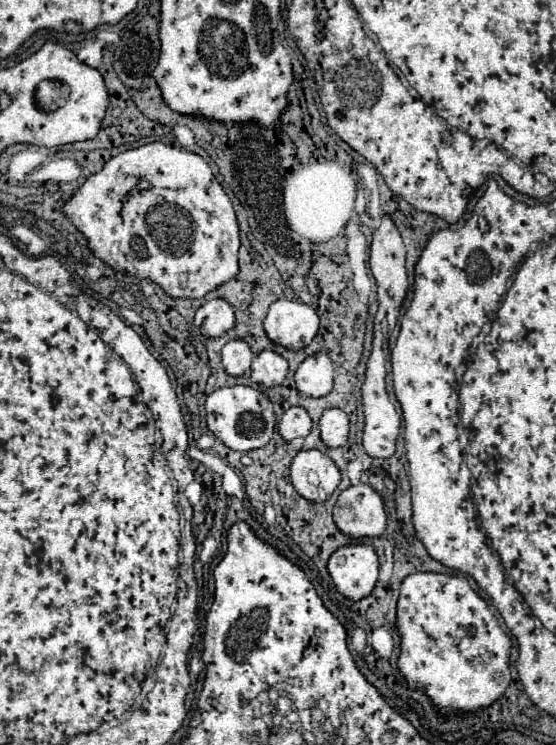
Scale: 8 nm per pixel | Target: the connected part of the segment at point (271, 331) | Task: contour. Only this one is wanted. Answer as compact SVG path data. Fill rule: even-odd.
M277 300L265 318L267 336L285 348L307 346L319 330L317 312L299 300Z

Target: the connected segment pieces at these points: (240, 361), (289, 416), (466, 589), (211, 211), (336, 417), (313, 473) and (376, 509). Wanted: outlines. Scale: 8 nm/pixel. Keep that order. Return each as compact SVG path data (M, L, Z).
M229 340L223 346L223 368L231 376L241 376L253 360L253 352L245 340Z
M291 406L281 422L279 422L279 434L283 436L283 440L293 440L293 438L305 438L311 432L311 416L307 414L305 408L301 406Z
M437 572L409 574L401 584L397 602L397 630L401 634L399 672L407 678L411 688L421 688L439 710L479 710L495 702L511 682L509 650L511 640L501 630L497 618L487 602L461 576L447 576Z
M149 142L121 152L111 158L101 172L87 178L87 182L61 210L77 226L77 230L87 236L89 248L97 258L119 268L123 266L119 256L123 252L127 268L137 278L153 280L171 298L203 298L207 292L235 278L239 272L239 224L235 208L223 186L215 180L211 166L199 154L179 150L163 142Z
M329 408L323 412L319 420L319 430L321 430L321 440L327 446L339 448L347 442L349 436L349 416L339 408Z
M301 450L291 462L291 480L295 490L311 500L325 502L341 482L337 464L321 450Z
M355 484L343 490L333 508L335 524L353 538L381 536L387 526L383 498L369 484Z

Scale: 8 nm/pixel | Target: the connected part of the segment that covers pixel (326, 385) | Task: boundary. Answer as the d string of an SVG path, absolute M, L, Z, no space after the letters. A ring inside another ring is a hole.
M327 352L307 356L295 372L297 390L313 398L327 396L333 388L333 372L333 362Z

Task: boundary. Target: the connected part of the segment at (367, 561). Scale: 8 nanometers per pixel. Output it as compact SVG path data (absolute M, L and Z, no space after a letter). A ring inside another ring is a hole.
M365 544L337 548L331 554L327 568L337 590L351 600L369 596L379 576L377 552Z

